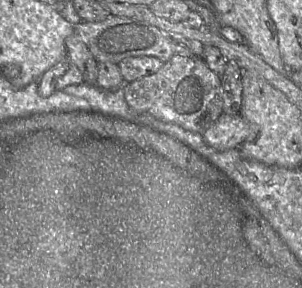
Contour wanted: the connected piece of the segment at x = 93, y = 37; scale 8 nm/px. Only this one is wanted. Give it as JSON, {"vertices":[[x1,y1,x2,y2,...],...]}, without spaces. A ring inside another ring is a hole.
{"vertices":[[110,16,102,22,80,22,76,25,76,32,88,47,97,62,119,64,128,57,152,56,169,61,177,55,174,41,159,28,141,20]]}

